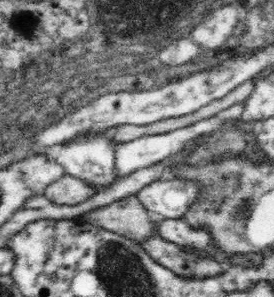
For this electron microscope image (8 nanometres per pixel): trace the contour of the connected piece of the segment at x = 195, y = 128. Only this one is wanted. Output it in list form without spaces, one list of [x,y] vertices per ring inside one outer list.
[[[244,102],[234,103],[227,109],[221,110],[215,116],[200,120],[189,126],[179,128],[168,133],[156,134],[156,135],[143,135],[129,142],[120,142],[116,144],[116,156],[115,159],[115,169],[118,173],[118,177],[124,177],[124,175],[130,175],[134,173],[137,169],[142,169],[143,167],[150,167],[166,159],[170,155],[181,152],[182,147],[190,141],[190,139],[196,139],[200,135],[208,135],[212,131],[216,131],[224,121],[239,121],[240,115],[244,111]]]

